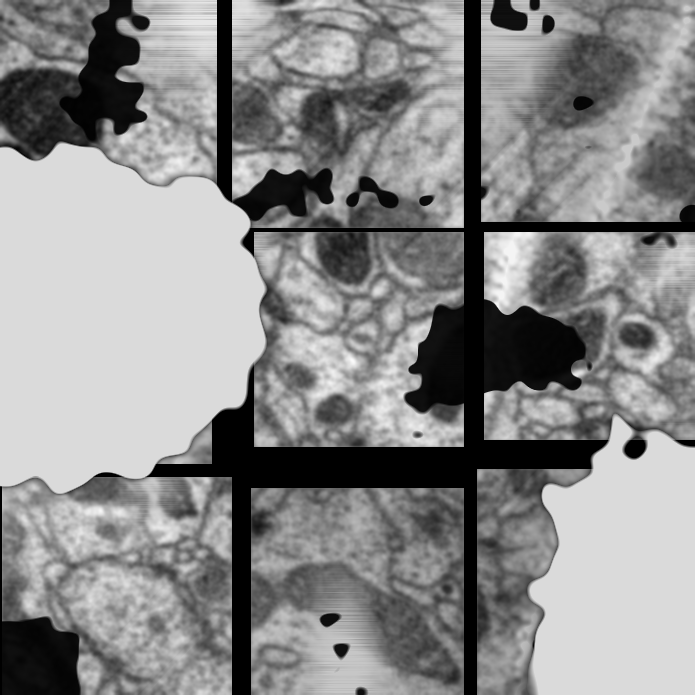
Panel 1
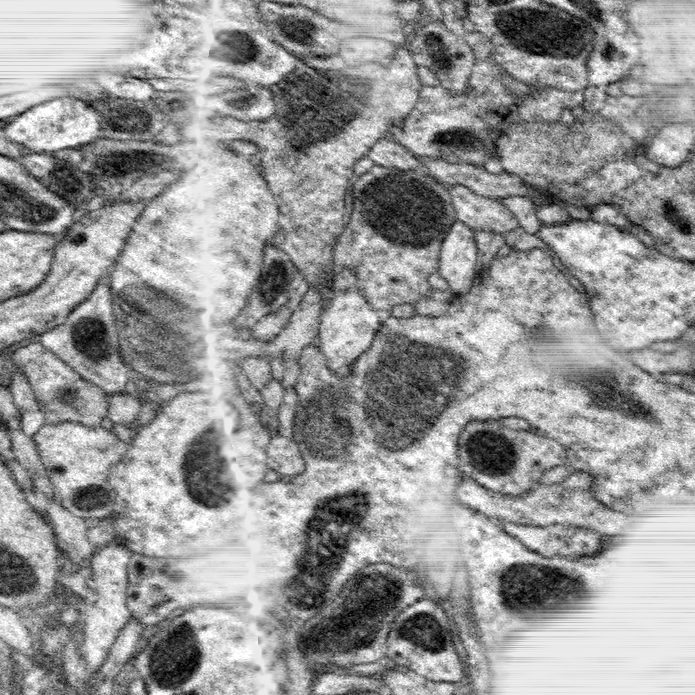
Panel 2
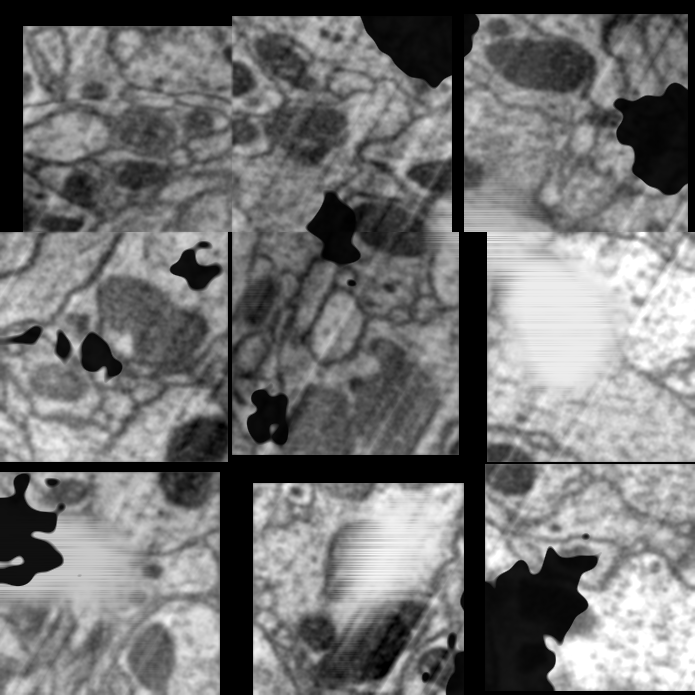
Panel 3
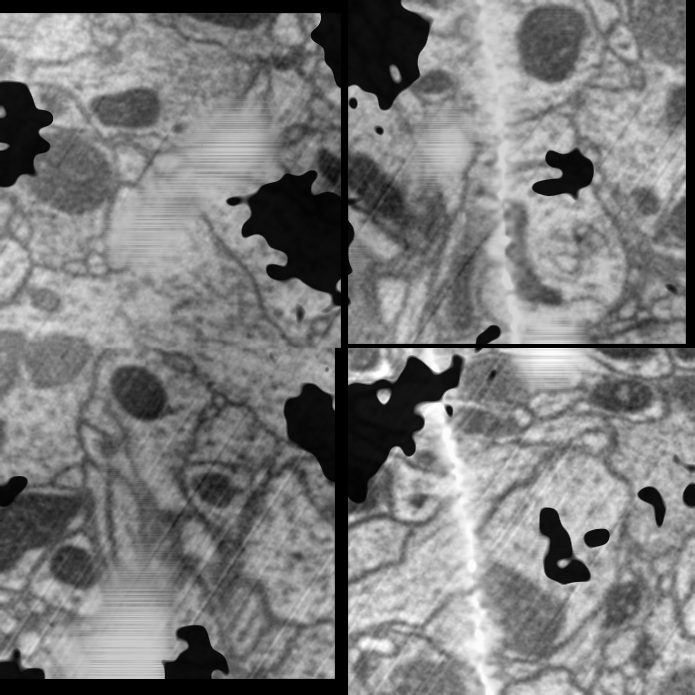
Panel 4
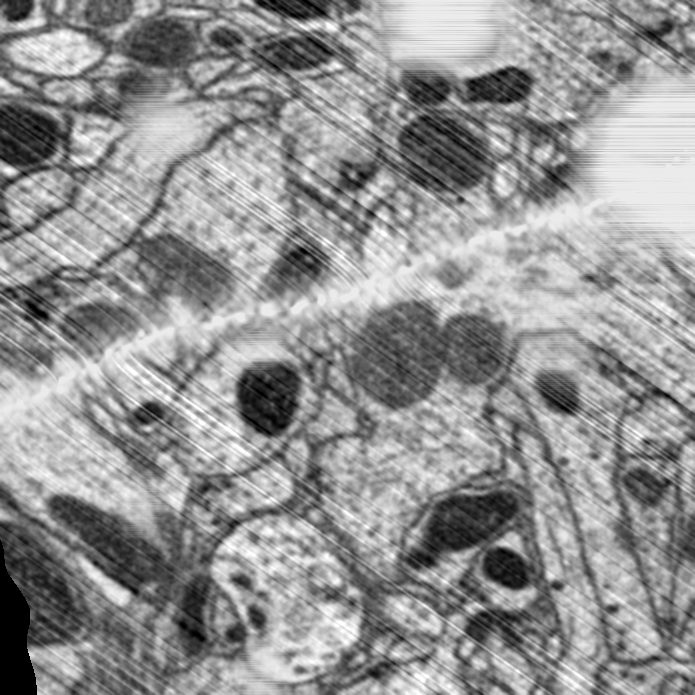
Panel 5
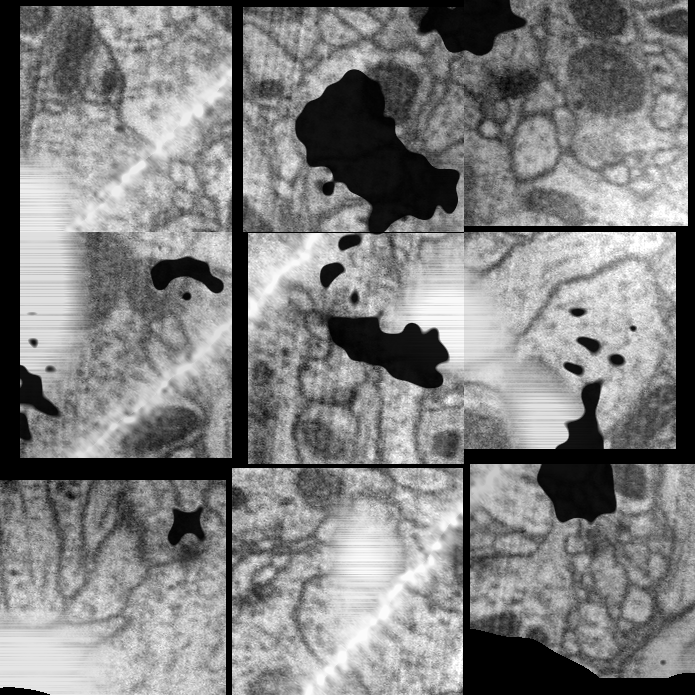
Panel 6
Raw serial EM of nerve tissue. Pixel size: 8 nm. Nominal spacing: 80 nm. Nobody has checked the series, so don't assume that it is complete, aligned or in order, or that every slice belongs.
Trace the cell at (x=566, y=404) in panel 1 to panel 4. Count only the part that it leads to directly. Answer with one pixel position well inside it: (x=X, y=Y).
(x=679, y=307)

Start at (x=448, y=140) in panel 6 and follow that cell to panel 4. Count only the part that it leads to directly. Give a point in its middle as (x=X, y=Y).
(x=615, y=74)

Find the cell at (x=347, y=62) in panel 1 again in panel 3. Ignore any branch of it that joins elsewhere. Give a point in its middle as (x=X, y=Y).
(x=71, y=137)

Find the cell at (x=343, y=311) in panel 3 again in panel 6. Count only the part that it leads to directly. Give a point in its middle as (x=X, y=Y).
(x=536, y=152)

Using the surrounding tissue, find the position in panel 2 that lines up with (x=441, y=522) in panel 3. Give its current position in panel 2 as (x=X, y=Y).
(x=420, y=483)

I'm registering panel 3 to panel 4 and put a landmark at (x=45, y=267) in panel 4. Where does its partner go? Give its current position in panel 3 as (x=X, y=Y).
(x=370, y=309)

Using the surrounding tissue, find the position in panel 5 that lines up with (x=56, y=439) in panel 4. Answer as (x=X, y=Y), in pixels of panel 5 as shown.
(x=484, y=444)

